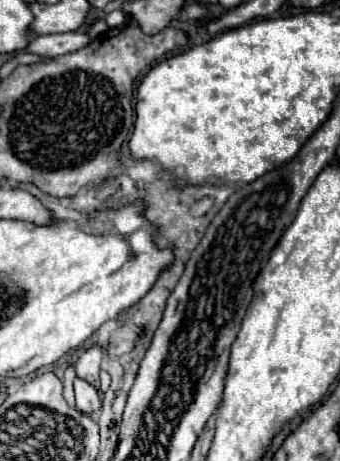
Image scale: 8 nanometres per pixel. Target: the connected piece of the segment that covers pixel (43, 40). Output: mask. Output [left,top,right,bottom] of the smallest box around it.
[25,32,93,56]

